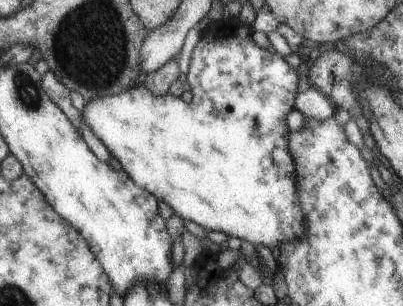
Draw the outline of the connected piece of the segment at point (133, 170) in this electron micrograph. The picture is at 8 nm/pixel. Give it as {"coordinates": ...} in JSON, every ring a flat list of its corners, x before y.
{"coordinates":[[229,18,211,21,200,31,199,39,190,54,188,71,183,77,192,93,189,103,172,96,169,92,162,96,155,96,142,83,110,97,90,99,85,102,79,113,93,135,107,147,110,155,117,159,122,170,126,171,140,188,154,195,156,200,169,204,172,213,177,217,193,221,207,232,218,231,227,237,237,237,241,241,248,241,254,247,262,245,275,252,279,246,293,242,306,234,305,225,303,225,305,212,302,211,301,204,298,202,294,161,288,147,289,130,285,127,286,115,292,109,293,100,297,93,298,75,296,68,292,68,281,57,281,54,278,52,269,53,267,49,257,47,251,40,251,33,253,33,251,27,241,24,237,19,231,20]]}

